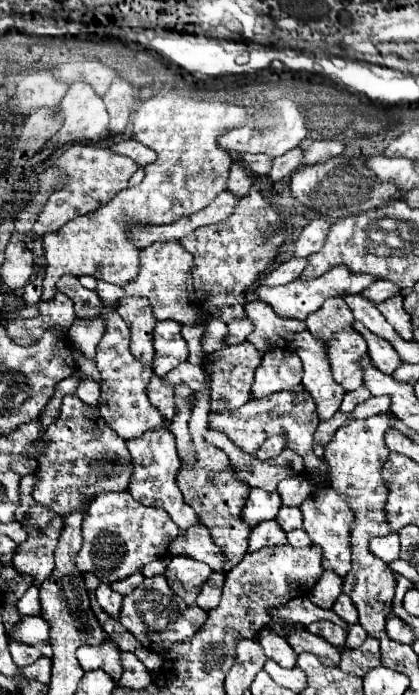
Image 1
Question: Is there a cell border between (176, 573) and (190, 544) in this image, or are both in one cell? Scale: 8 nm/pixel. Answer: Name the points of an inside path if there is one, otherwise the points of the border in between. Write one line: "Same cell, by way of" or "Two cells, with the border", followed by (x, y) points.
Two cells, with the border (171, 557), (183, 555), (185, 556), (185, 558), (195, 559), (196, 561), (207, 563), (215, 572)

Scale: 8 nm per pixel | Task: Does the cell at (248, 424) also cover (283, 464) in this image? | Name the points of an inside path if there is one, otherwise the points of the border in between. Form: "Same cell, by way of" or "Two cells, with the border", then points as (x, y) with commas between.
Two cells, with the border (285, 448), (295, 451), (303, 459), (304, 474)

